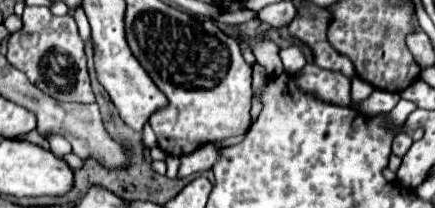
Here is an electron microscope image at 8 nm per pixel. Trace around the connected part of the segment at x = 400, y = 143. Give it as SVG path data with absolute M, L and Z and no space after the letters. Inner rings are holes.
M398 134L396 138L394 138L394 144L392 144L392 152L396 154L396 156L404 156L406 154L406 150L412 146L412 138L408 136L408 134Z

